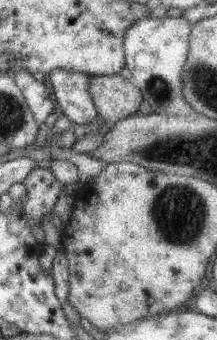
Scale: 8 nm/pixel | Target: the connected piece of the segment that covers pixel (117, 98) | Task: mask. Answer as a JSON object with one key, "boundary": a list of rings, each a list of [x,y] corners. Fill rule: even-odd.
{"boundary":[[[120,73],[92,75],[89,91],[98,114],[107,123],[107,128],[138,111],[144,100],[133,81],[122,77]]]}

